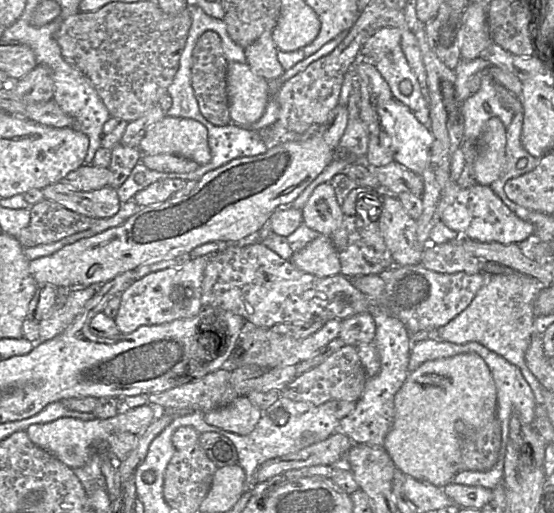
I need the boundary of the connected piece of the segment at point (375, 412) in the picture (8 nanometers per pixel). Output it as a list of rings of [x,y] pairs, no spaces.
[[[380,275],[357,276],[350,280],[353,286],[360,290],[370,301],[370,313],[373,315],[376,331],[373,343],[380,356],[380,370],[372,377],[367,377],[366,385],[355,409],[339,420],[339,430],[347,435],[353,444],[368,444],[383,447],[386,435],[391,429],[394,419],[394,398],[404,384],[408,374],[411,336],[403,323],[391,316],[382,307],[381,302],[385,293],[385,282]]]

